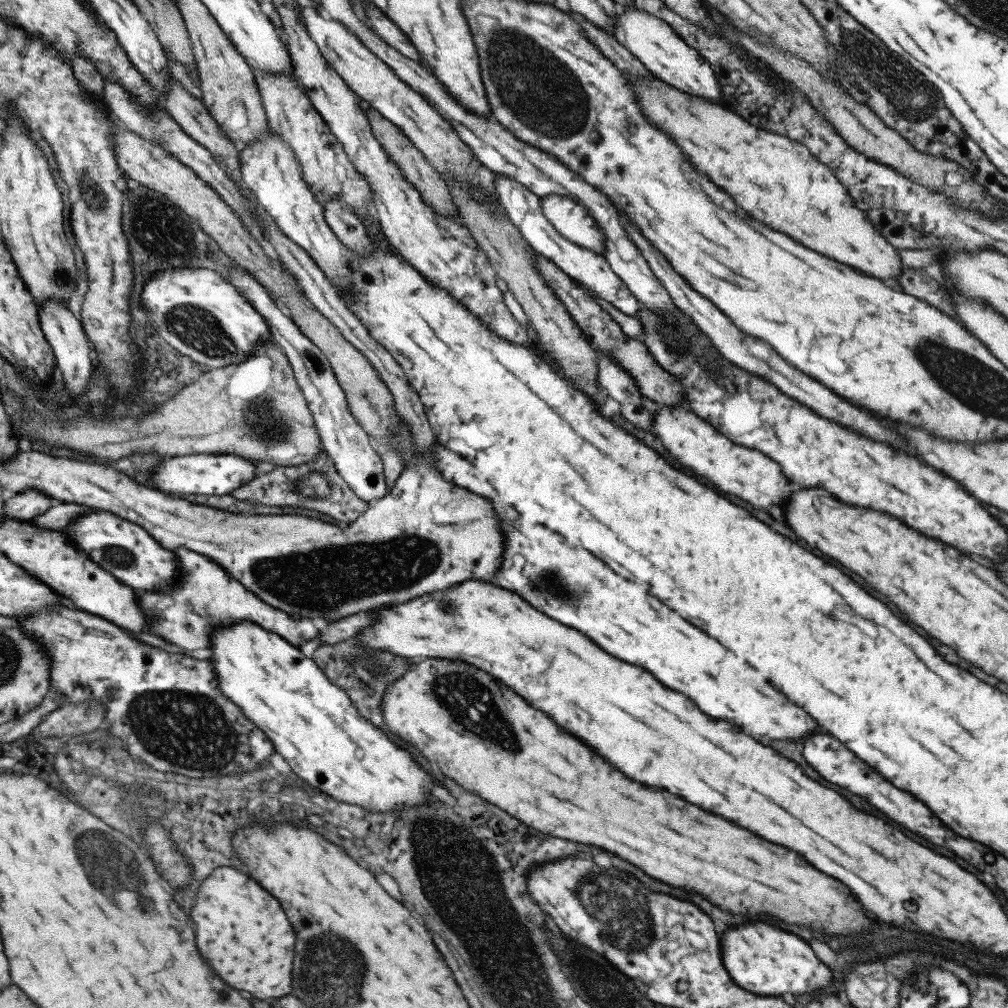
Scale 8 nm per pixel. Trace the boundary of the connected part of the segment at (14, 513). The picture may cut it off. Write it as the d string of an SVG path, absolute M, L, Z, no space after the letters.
M26 488L24 491L15 493L13 498L4 501L2 517L22 521L33 520L55 503L52 498L43 493L36 488Z

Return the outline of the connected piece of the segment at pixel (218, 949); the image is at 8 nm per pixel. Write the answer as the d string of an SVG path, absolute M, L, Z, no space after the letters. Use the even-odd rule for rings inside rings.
M231 868L213 870L197 888L191 920L195 924L195 946L201 958L227 986L245 990L255 998L279 998L291 992L291 960L295 936L277 900L273 900L271 894L255 884L255 880Z

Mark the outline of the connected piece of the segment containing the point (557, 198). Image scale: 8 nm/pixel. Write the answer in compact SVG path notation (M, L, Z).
M558 194L543 195L539 199L542 214L548 224L565 240L595 254L603 254L603 236L595 220L591 219L584 206L577 204L573 199Z

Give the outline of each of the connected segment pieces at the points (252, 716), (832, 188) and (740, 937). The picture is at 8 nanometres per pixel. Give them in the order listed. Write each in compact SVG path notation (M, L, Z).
M242 620L231 624L231 626L225 626L225 628L217 628L212 632L211 637L211 660L217 662L215 664L215 674L217 674L217 680L219 680L219 688L221 692L241 708L241 712L259 728L265 732L265 736L271 740L271 744L275 746L275 750L281 754L281 758L289 765L291 771L299 778L302 778L309 786L316 788L317 790L324 792L327 796L334 798L337 802L345 802L352 806L361 807L371 812L390 812L390 810L405 810L405 808L411 808L411 806L417 806L417 804L423 804L427 802L425 798L425 792L431 790L431 786L435 786L435 780L432 776L427 774L425 769L421 770L421 766L417 766L417 762L411 758L409 752L405 752L403 748L397 748L383 732L379 732L375 726L371 726L367 720L363 720L355 708L351 706L347 694L343 692L343 689L329 683L329 679L319 670L319 667L314 663L313 659L306 658L296 646L291 646L288 642L285 642L277 634L273 634L268 630L263 630L259 625L253 624L248 620Z
M629 74L627 78L633 84L643 114L669 134L693 162L695 170L705 172L713 184L721 186L749 218L761 220L765 226L789 234L789 238L801 242L805 248L873 278L897 278L902 273L896 250L869 224L861 210L853 208L847 190L835 180L833 171L821 164L805 146L761 130L727 108L719 108L721 104L713 106L701 98L683 94L657 78L631 78Z
M743 924L731 928L721 936L721 960L731 980L761 996L781 996L790 992L794 997L818 993L832 981L832 974L811 952L811 948L797 936L781 932L769 924Z

